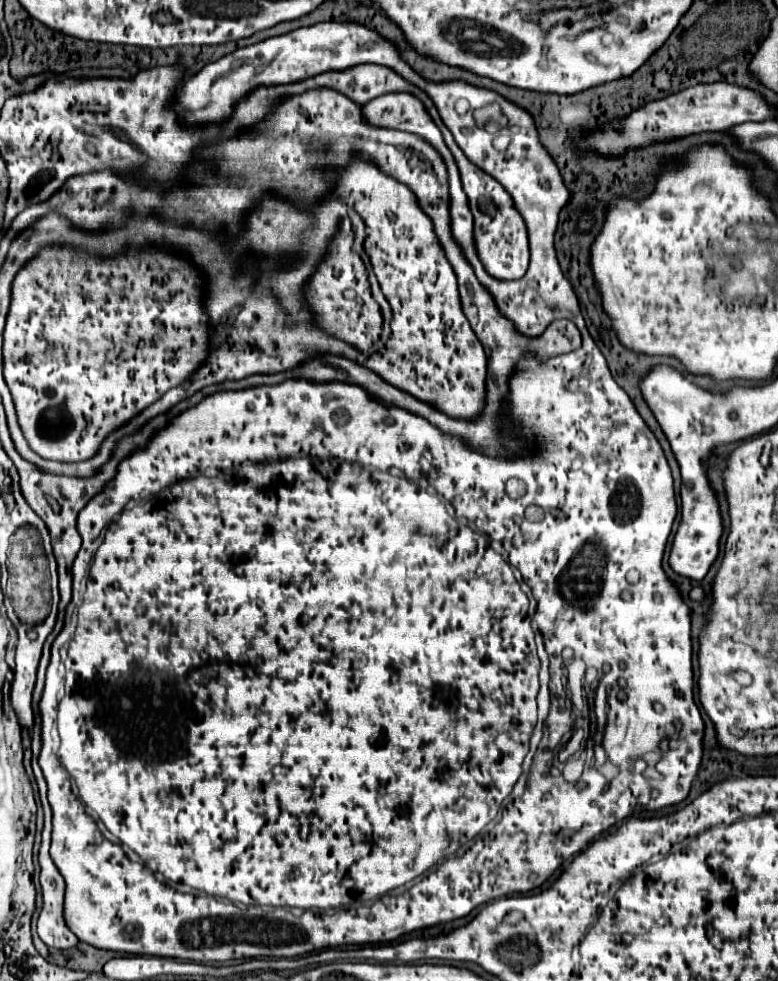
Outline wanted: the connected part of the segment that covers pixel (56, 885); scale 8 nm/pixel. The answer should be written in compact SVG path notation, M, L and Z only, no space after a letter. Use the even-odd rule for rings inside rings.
M41 846L39 850L39 866L41 866L41 890L43 890L43 908L37 920L39 938L57 950L69 950L79 944L77 936L65 926L63 918L63 894L65 880L61 878L57 866L49 856L49 846Z

